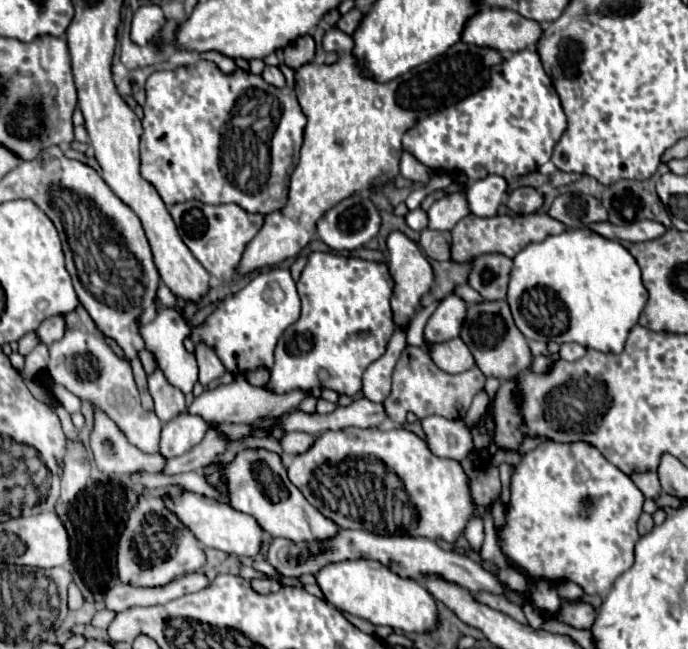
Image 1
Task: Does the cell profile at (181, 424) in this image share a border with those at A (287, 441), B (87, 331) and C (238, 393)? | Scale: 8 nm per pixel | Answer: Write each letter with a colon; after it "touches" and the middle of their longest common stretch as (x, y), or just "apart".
A: apart
B: touches (159, 437)
C: touches (198, 415)

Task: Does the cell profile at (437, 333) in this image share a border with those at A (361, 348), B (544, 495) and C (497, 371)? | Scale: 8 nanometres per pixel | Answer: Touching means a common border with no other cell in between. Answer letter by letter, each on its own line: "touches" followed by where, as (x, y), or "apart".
A: apart
B: apart
C: touches (463, 320)

